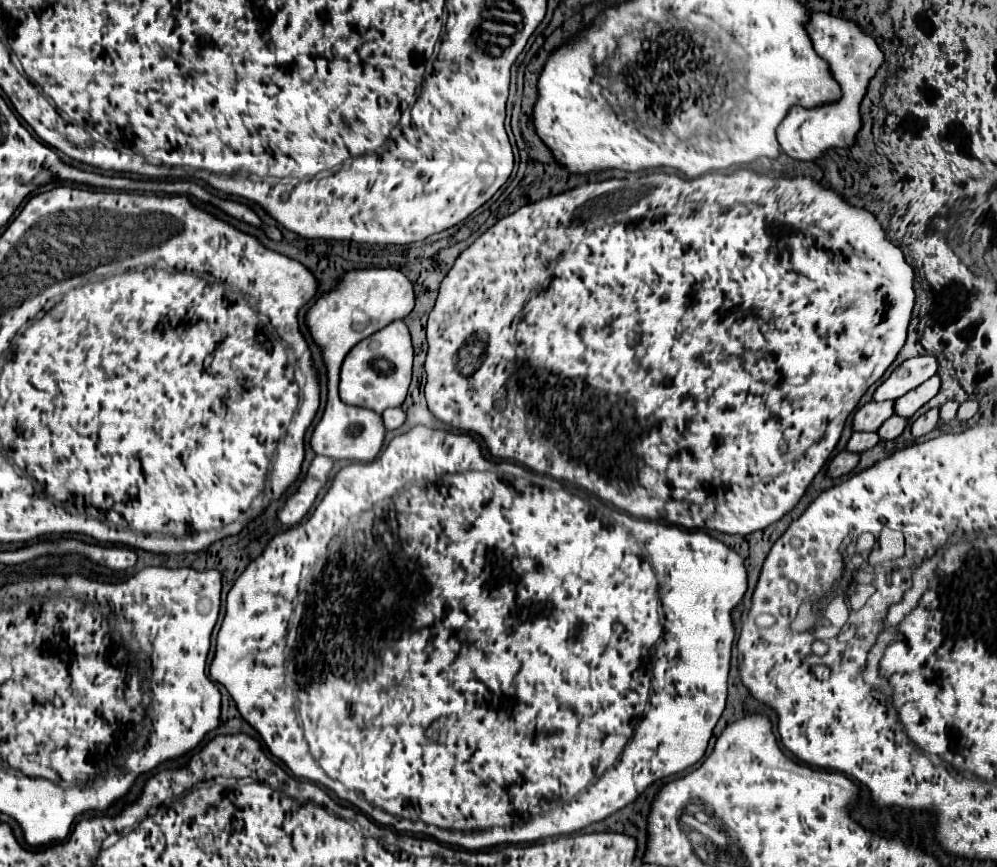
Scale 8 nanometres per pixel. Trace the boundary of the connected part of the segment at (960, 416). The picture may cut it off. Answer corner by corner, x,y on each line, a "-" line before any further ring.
965,401
965,403
959,405
955,419
957,421
969,421
977,413
977,409
979,409
979,403
977,401

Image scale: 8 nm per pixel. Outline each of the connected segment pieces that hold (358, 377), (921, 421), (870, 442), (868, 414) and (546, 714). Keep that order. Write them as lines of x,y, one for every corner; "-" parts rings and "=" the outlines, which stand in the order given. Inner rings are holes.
393,321
371,337
359,341
343,361
339,397
347,405
367,407
383,413
389,407
399,407
407,397
413,367
413,345
409,329
403,321
=
929,409
927,413
923,413
913,425
911,425
911,435
913,437
921,437
921,435
927,435
935,429
939,421
939,409
=
853,433
847,443
847,451
863,453
863,451
875,447
877,443
879,443
879,437
875,433
=
893,401
865,403
853,417
853,431
877,431
885,419
893,415
=
417,425
411,431
393,437
389,441
387,449
375,461
371,461
371,463
351,463
351,465
343,467
333,477
333,483
331,483
329,491
325,493
323,501
315,507
313,515
305,523
299,523
299,525
295,525
295,527
291,527
291,529
287,529
283,533
277,533
267,543
267,547
263,549
263,553
257,559
253,559
245,567
245,571
237,577
237,581
233,583
233,587
231,587
231,591
227,595
225,619
223,619
219,635
217,635
215,657
213,657
213,663
209,667
211,679
219,681
231,693
231,697
233,697
239,713
241,713
241,717
263,737
263,741
265,741
267,749
271,751
271,755
277,757
277,759
281,759
289,767
295,778
308,780
332,790
340,799
345,799
345,801
353,803
353,806
357,807
359,811
367,813
377,823
395,827
397,831
405,831
405,833
421,833
421,835
433,837
433,839
437,839
441,843
459,845
459,847
465,847
465,849
471,849
471,851
491,849
491,847
497,847
497,845
511,845
511,843
513,845
517,845
517,843
533,843
533,841
547,839
547,837
557,837
557,835
571,835
571,833
581,831
583,827
587,827
591,823
597,823
597,821
609,817
611,813
623,809
625,805
633,803
653,781
665,779
669,775
677,775
677,773
685,771
687,767
695,765
705,755
705,749
707,749
707,743
711,739
713,727
715,727
715,723
719,721
719,717
721,717
721,713
725,709
727,677
729,677
729,669
731,669
731,647
733,647
733,639
735,639
733,611
743,603
743,595
747,591
747,569
743,565
743,559
733,549
729,549
727,545
723,545
717,539
709,537
703,531
683,531
683,529
673,527
673,525
667,527
667,525
657,523
657,521
635,519
635,517
631,517
627,513
613,511
609,507
599,507
597,509
587,499
583,499
581,495
577,495
575,491
571,491
567,485
563,485
563,483
559,483
559,481
555,481
551,477
541,477
541,475
535,475
535,473
531,473
531,475
527,473
527,475
521,475
521,477
511,477
507,473
501,473
501,469
497,469
497,471
481,471
481,469
497,469
497,463
487,461
483,457
481,445
471,435
449,433
449,431
443,431
443,429
429,429
429,427
423,427
423,425
-
659,599
661,599
663,611
665,611
665,621
667,621
665,629
663,629
663,625
659,621
-
447,829
457,829
457,831
477,829
477,831
473,831
473,833
457,833
457,831
447,831

